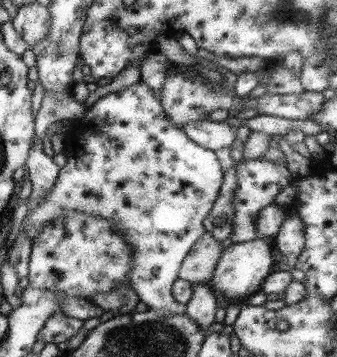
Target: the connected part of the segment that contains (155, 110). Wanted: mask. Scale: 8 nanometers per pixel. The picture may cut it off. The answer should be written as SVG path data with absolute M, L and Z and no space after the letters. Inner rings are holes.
M139 79L135 84L111 92L98 98L90 107L83 111L81 118L73 120L71 129L63 134L67 145L63 150L65 156L65 165L59 167L57 173L57 180L53 183L53 188L43 196L43 200L39 201L36 208L28 210L25 219L22 222L21 229L25 233L27 238L35 238L39 235L41 227L45 223L53 223L57 221L61 215L65 213L82 213L83 215L91 215L91 217L101 217L103 221L111 221L115 225L115 229L123 235L123 241L131 247L131 270L128 271L127 278L132 291L138 296L138 300L145 304L147 309L153 309L161 311L161 314L183 314L184 311L178 308L177 301L173 298L171 287L173 281L177 279L177 273L181 268L182 261L187 256L187 252L191 250L193 244L198 240L199 237L203 236L205 229L203 229L203 220L209 214L213 206L213 201L216 200L218 192L222 183L221 165L217 161L217 157L212 150L204 149L202 146L197 146L187 135L179 128L171 126L171 123L166 119L162 106L158 101L158 98L153 97L153 93Z

